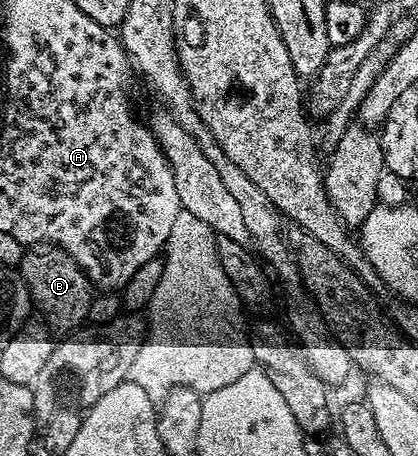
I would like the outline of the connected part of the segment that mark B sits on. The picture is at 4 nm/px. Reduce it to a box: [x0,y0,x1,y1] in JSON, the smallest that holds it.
[19,246,95,334]

